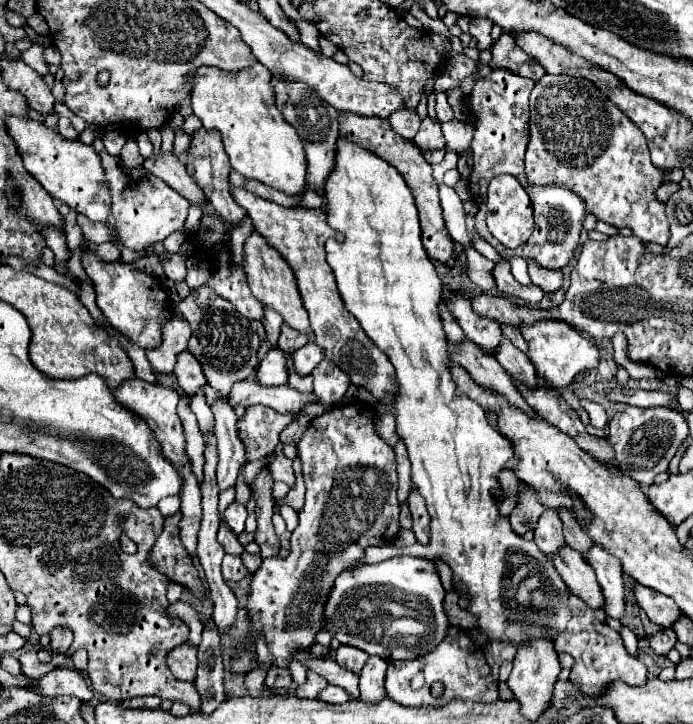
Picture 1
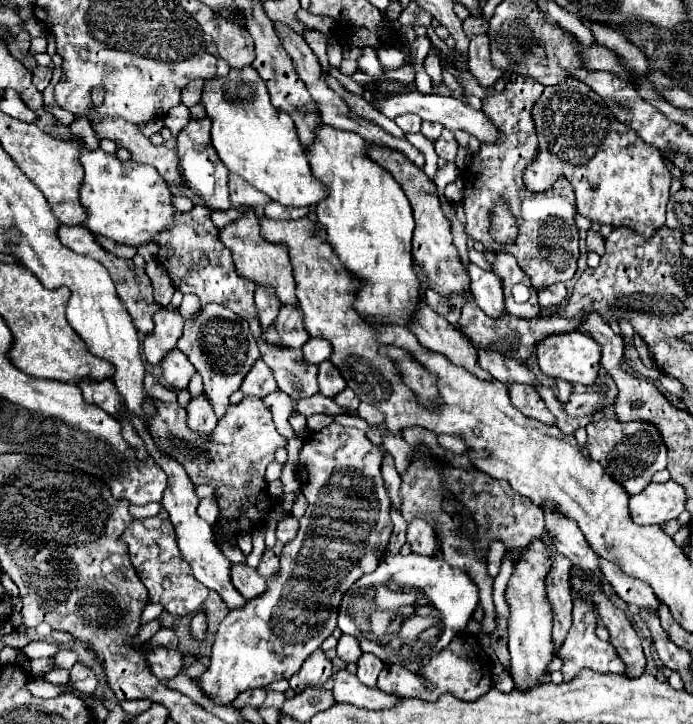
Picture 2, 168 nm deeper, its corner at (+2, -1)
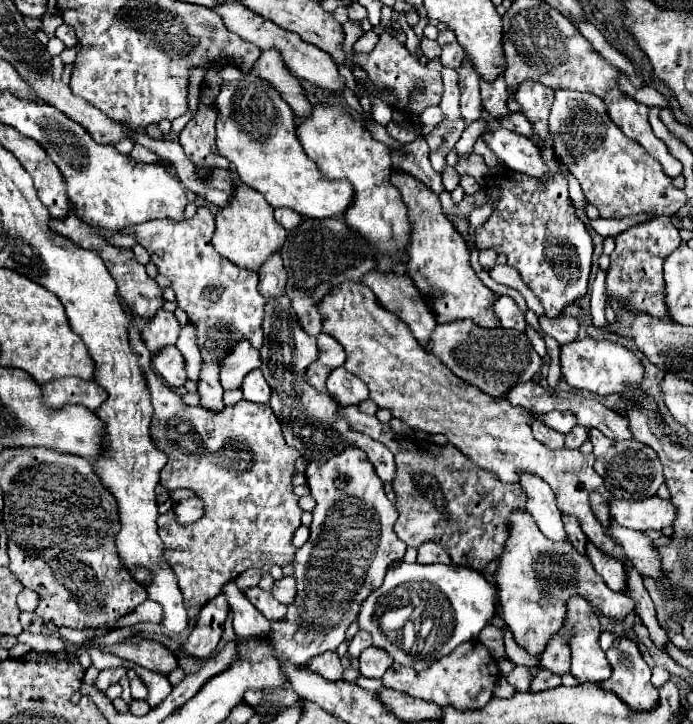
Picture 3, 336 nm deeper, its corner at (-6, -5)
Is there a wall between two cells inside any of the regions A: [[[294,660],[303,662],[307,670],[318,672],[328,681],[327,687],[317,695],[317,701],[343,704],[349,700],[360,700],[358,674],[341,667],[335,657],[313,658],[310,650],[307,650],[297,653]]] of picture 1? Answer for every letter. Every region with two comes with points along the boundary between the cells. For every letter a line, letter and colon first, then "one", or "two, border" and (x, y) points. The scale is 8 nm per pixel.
A: two, border (328, 684), (340, 686), (351, 699)

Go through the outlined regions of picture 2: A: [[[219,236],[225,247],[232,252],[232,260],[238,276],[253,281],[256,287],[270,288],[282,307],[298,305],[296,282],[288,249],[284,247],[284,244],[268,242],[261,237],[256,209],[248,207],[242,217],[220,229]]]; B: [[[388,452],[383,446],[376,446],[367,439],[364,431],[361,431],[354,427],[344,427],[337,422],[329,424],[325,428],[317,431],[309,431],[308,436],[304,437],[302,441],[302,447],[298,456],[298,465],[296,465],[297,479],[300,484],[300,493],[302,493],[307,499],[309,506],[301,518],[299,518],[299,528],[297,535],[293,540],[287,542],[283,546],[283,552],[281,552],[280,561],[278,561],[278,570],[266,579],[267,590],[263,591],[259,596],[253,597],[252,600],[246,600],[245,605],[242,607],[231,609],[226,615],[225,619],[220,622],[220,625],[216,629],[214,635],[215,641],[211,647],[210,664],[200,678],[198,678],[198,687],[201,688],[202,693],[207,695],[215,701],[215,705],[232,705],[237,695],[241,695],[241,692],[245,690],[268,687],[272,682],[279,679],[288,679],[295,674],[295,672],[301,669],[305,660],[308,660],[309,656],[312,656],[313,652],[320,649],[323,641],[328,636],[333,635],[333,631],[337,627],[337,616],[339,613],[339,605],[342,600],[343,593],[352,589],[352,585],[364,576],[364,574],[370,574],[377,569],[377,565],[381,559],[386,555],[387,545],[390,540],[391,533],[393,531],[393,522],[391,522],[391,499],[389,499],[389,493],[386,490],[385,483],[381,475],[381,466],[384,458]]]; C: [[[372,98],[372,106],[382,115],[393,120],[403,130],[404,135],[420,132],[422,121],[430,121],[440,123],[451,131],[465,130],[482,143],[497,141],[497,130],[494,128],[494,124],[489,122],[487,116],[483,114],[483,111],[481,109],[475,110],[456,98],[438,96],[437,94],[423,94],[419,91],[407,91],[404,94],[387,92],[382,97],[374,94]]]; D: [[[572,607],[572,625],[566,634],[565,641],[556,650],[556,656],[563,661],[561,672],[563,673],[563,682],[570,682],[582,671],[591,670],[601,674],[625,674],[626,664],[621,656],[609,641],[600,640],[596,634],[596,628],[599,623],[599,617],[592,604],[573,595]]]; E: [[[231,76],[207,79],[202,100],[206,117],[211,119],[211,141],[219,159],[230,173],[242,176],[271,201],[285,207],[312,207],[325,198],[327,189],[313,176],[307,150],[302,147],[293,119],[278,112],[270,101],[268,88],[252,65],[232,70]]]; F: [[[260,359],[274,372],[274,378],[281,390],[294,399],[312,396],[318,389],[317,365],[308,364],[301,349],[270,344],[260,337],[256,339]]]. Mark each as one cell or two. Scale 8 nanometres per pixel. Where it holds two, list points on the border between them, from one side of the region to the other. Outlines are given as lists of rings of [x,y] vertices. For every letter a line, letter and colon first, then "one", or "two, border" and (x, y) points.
A: one
B: one
C: two, border (393, 120), (399, 115), (408, 113), (415, 113), (422, 120)
D: one
E: one
F: one

